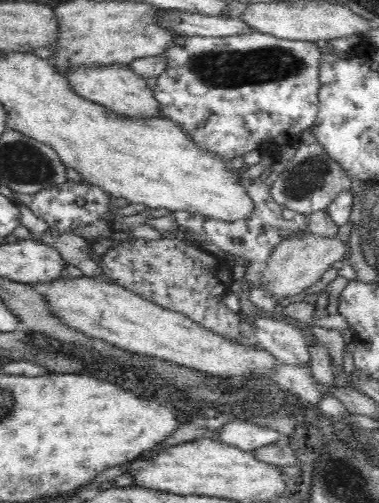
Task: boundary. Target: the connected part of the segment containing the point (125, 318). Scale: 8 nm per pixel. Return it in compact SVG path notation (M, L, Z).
M86 275L66 279L58 277L39 283L44 285L44 291L38 295L42 296L42 300L46 302L46 310L54 318L72 331L82 333L84 337L110 344L124 352L166 360L193 371L210 373L212 377L245 373L264 374L276 360L265 350L247 351L260 349L253 340L244 346L235 343L229 345L229 341L195 324L186 316L168 311L117 283Z

